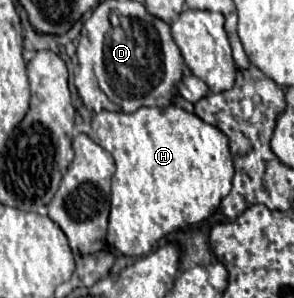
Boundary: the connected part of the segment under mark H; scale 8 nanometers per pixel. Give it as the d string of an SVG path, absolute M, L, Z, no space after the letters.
M175 105L163 109L141 107L135 113L99 111L95 113L91 125L97 135L95 141L113 155L117 165L113 175L107 241L123 255L141 257L151 253L157 241L167 233L199 223L213 215L221 199L231 191L233 161L227 137L217 127L201 121L195 113L187 113Z

